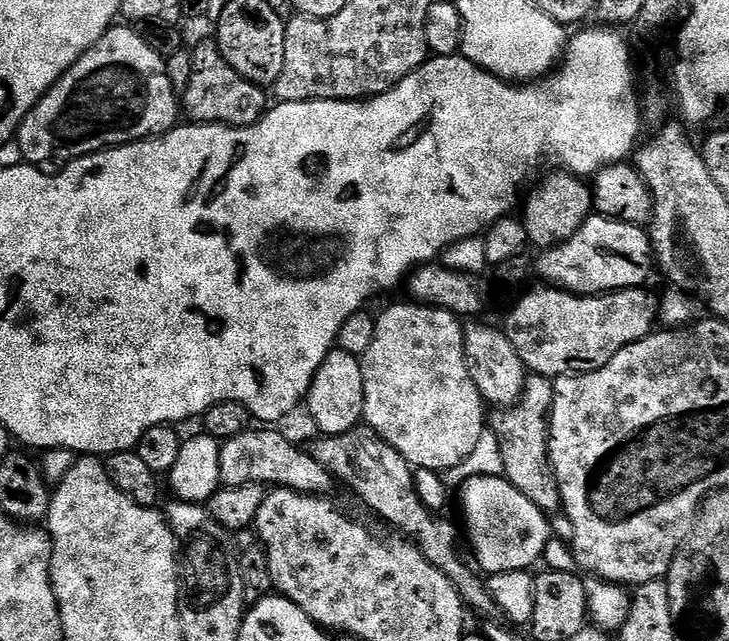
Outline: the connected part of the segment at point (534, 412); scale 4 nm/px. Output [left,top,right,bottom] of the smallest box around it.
[490,375,561,514]

